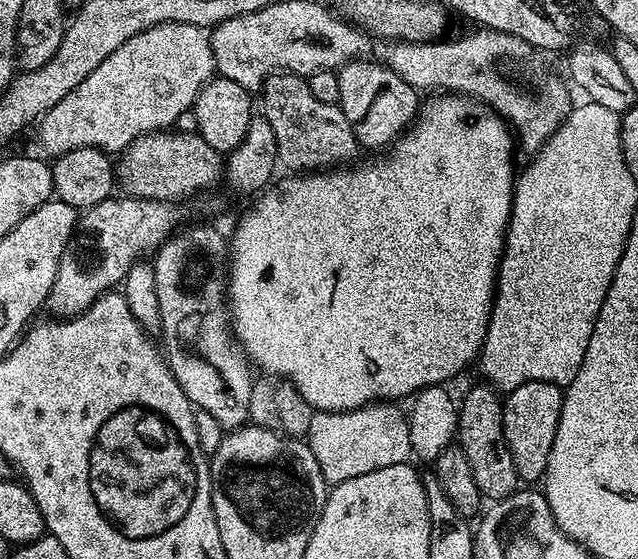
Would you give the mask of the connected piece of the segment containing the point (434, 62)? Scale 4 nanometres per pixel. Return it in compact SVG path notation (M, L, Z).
M474 28L471 34L462 34L459 38L443 37L432 42L390 42L380 54L381 61L391 66L402 79L419 92L449 92L460 94L483 102L490 106L500 117L508 123L511 131L516 135L516 142L529 152L541 150L542 145L558 131L565 118L572 109L570 102L571 87L558 74L550 71L545 62L543 51L525 43L517 36L506 35L504 32Z

